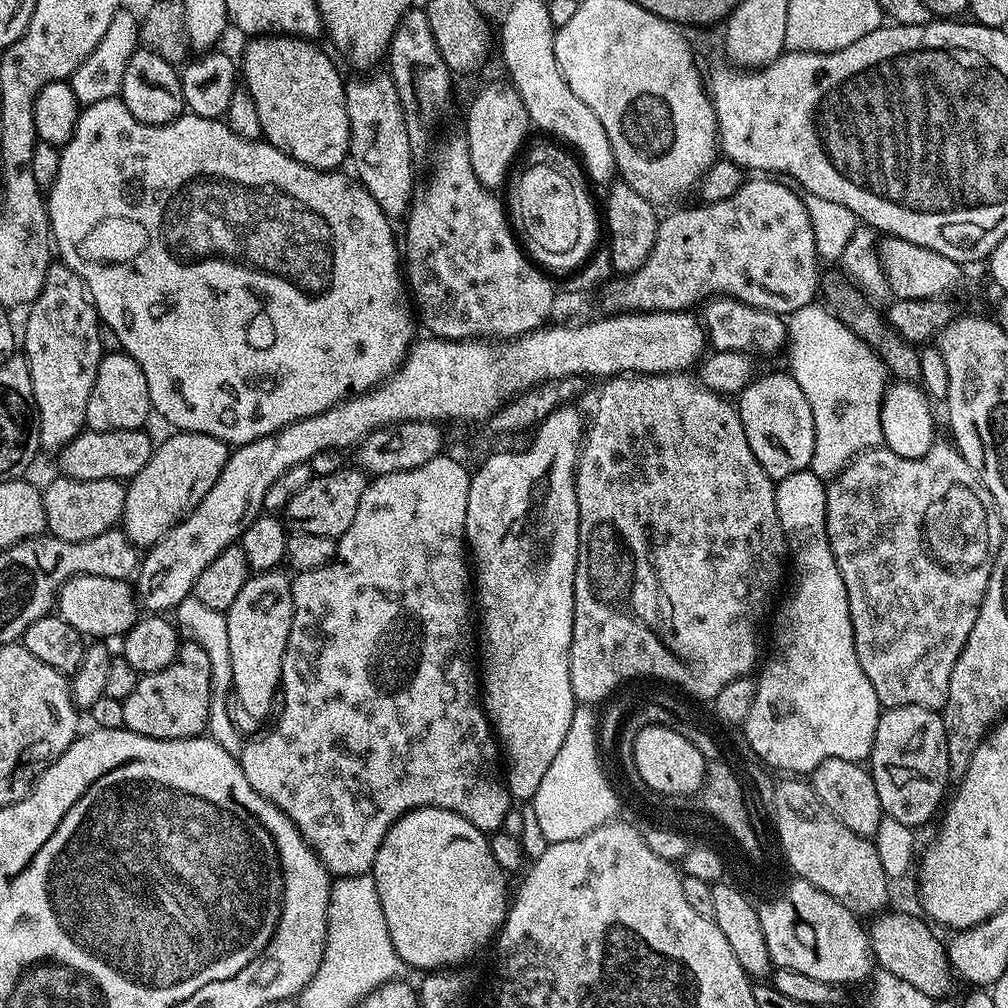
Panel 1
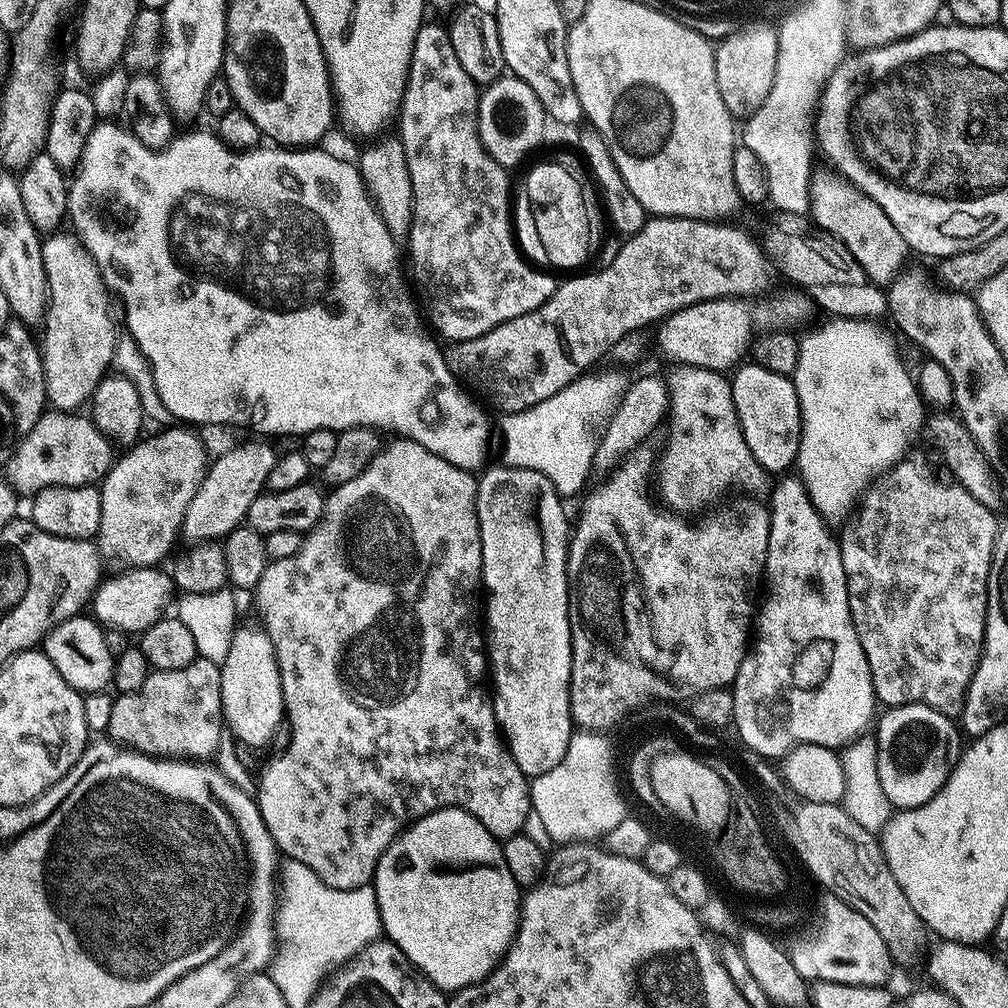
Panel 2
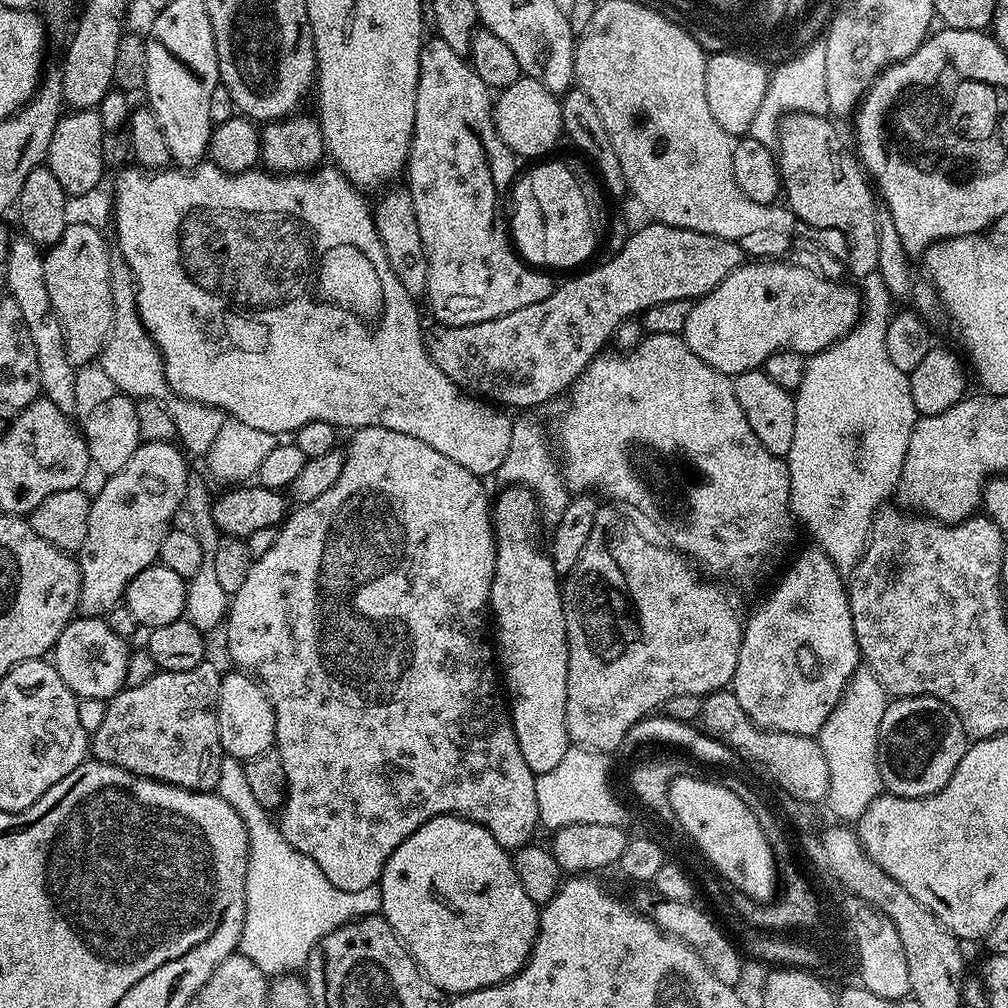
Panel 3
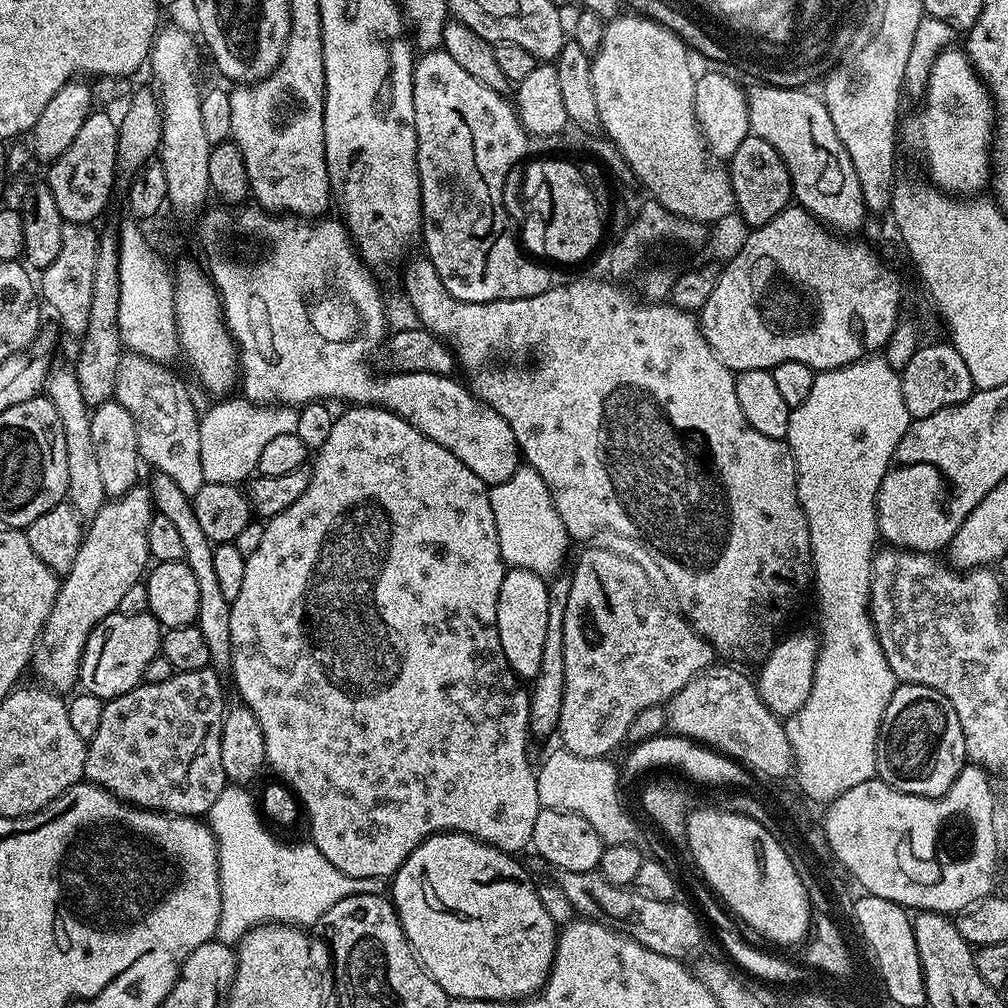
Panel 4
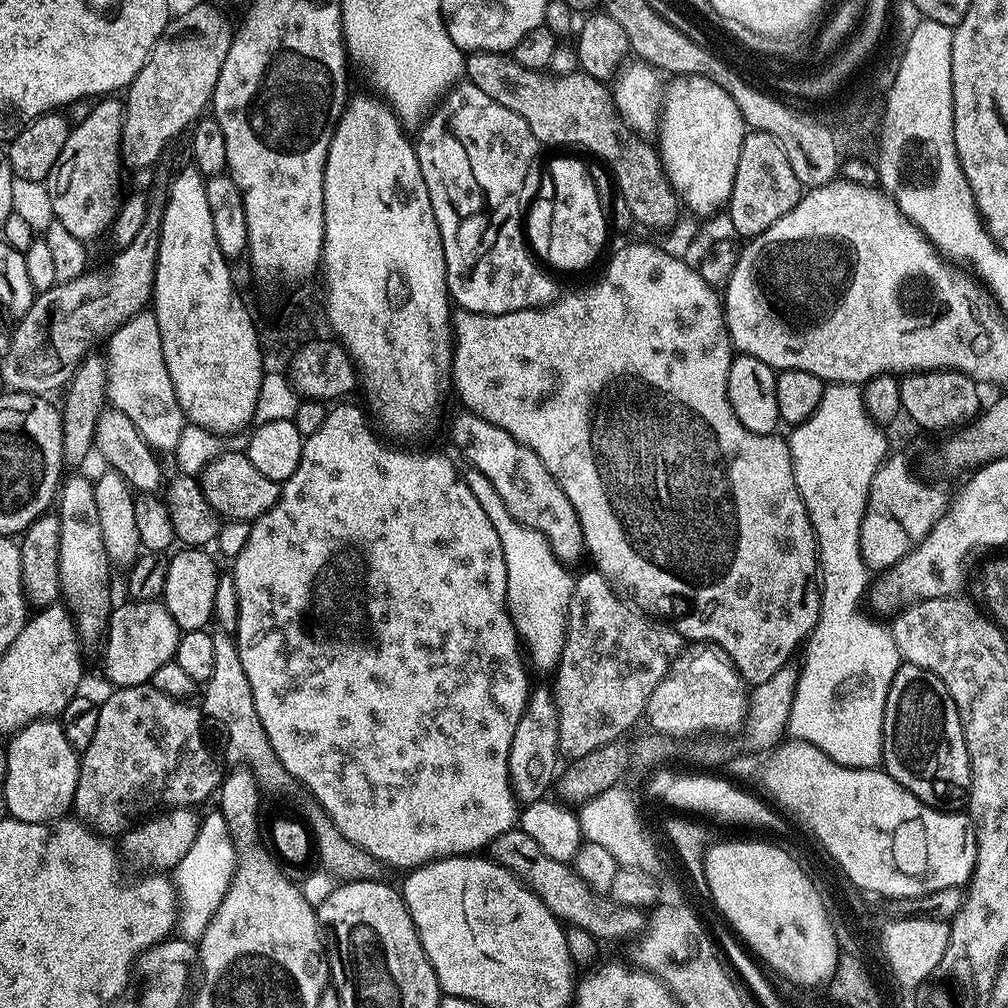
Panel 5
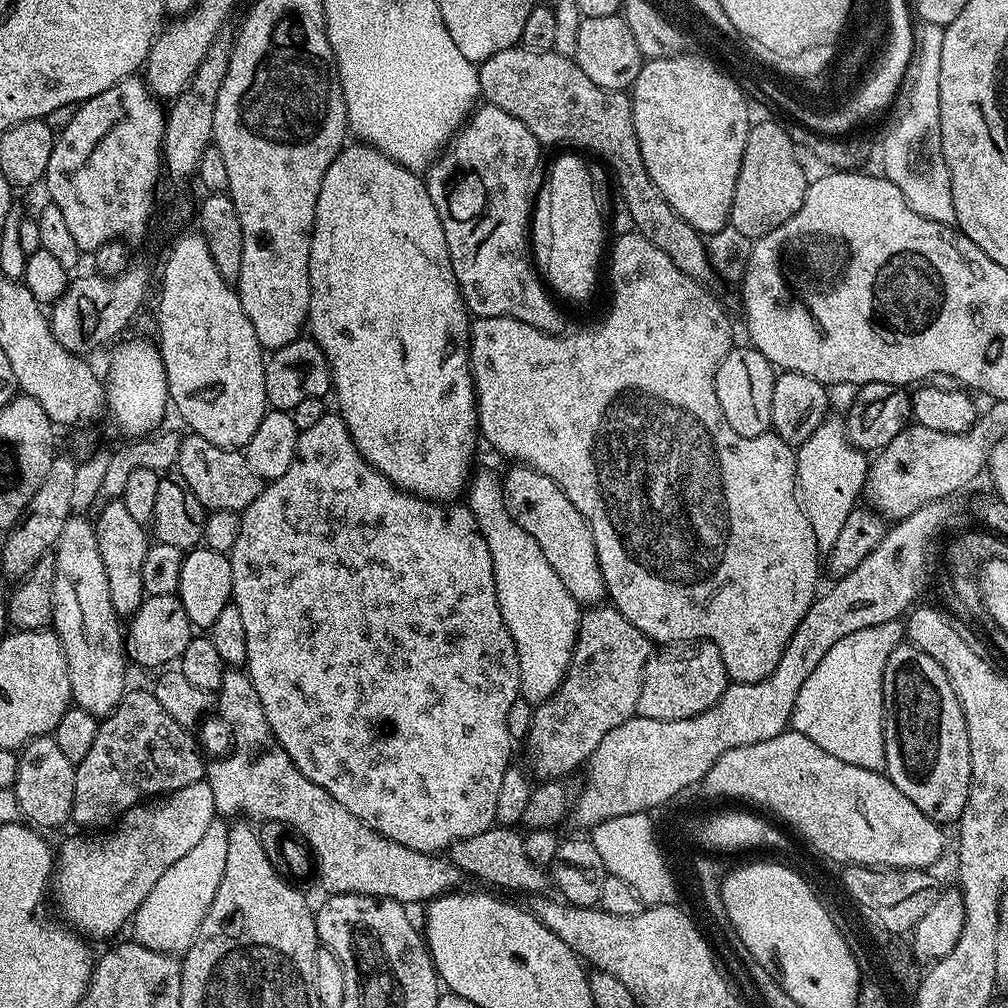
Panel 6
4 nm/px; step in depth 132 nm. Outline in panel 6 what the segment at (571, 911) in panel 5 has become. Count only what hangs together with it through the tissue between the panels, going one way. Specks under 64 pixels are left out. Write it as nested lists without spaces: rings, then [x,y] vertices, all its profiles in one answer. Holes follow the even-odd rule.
[[[493,826],[482,830],[482,834],[474,834],[470,838],[462,838],[450,849],[450,859],[457,864],[461,873],[477,876],[485,880],[493,889],[509,888],[512,892],[523,894],[544,894],[550,888],[550,876],[541,865],[536,864],[530,854],[526,854],[524,836],[516,833],[512,826]]]

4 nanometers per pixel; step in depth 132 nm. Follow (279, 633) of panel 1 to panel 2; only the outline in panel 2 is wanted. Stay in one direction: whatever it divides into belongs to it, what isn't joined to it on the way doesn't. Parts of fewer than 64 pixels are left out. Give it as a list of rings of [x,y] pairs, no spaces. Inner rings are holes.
[[[241,623],[230,638],[230,650],[220,665],[222,678],[222,710],[227,731],[245,749],[260,748],[272,740],[272,735],[285,723],[282,678],[276,661],[276,651],[263,627]]]

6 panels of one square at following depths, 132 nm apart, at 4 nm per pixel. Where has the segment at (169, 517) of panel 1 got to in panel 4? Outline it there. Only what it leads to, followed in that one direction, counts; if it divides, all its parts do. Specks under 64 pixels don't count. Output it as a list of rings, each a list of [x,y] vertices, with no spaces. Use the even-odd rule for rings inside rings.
[[[137,486],[126,494],[105,499],[98,514],[87,521],[78,558],[74,558],[74,566],[70,566],[61,579],[60,592],[40,633],[36,651],[32,654],[30,668],[36,671],[40,679],[37,681],[43,687],[57,694],[71,693],[77,687],[86,638],[90,638],[94,626],[98,626],[102,618],[119,609],[126,590],[141,583],[149,567],[146,530],[150,528],[153,515],[151,487]]]

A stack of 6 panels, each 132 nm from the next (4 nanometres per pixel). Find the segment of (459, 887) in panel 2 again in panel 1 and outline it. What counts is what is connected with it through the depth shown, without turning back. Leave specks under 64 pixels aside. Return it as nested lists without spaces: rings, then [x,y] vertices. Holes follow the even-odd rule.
[[[416,808],[413,812],[400,816],[388,828],[388,832],[382,838],[378,854],[372,863],[370,875],[378,886],[378,898],[382,902],[382,914],[386,914],[386,930],[390,930],[390,942],[394,942],[394,950],[398,958],[405,965],[412,968],[424,968],[423,970],[444,970],[449,966],[460,966],[467,956],[472,956],[484,943],[491,941],[497,935],[500,925],[506,915],[506,899],[504,900],[504,876],[505,873],[494,862],[494,854],[488,845],[489,837],[478,826],[466,822],[458,814],[441,808]]]

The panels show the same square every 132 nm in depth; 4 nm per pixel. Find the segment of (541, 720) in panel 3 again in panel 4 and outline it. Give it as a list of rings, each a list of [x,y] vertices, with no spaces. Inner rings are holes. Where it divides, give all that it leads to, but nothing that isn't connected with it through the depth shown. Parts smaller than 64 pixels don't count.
[[[508,568],[502,578],[502,590],[498,590],[498,638],[502,642],[502,654],[510,662],[512,671],[521,678],[535,678],[538,666],[542,666],[542,648],[546,646],[546,622],[549,621],[549,581],[530,570]]]

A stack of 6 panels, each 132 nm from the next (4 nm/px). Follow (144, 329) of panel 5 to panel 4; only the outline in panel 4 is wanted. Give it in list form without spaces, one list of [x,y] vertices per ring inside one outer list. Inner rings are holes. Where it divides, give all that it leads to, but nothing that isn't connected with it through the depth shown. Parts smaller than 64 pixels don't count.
[[[133,354],[121,355],[114,398],[130,412],[130,418],[134,420],[141,461],[145,465],[153,464],[151,466],[153,469],[174,478],[174,483],[182,489],[182,494],[192,497],[194,494],[198,494],[198,490],[202,490],[202,486],[205,484],[199,446],[200,416],[198,411],[196,412],[195,406],[192,405],[192,398],[184,389],[183,382],[170,371],[172,370],[169,367],[152,361],[148,357]]]

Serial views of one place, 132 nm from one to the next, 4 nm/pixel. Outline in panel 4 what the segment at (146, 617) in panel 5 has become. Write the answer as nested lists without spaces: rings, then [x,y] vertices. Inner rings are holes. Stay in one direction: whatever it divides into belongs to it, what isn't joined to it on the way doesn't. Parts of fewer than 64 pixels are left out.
[[[111,612],[86,638],[86,646],[80,659],[79,687],[105,702],[137,688],[144,679],[146,666],[160,655],[162,625],[148,612],[122,614]]]

